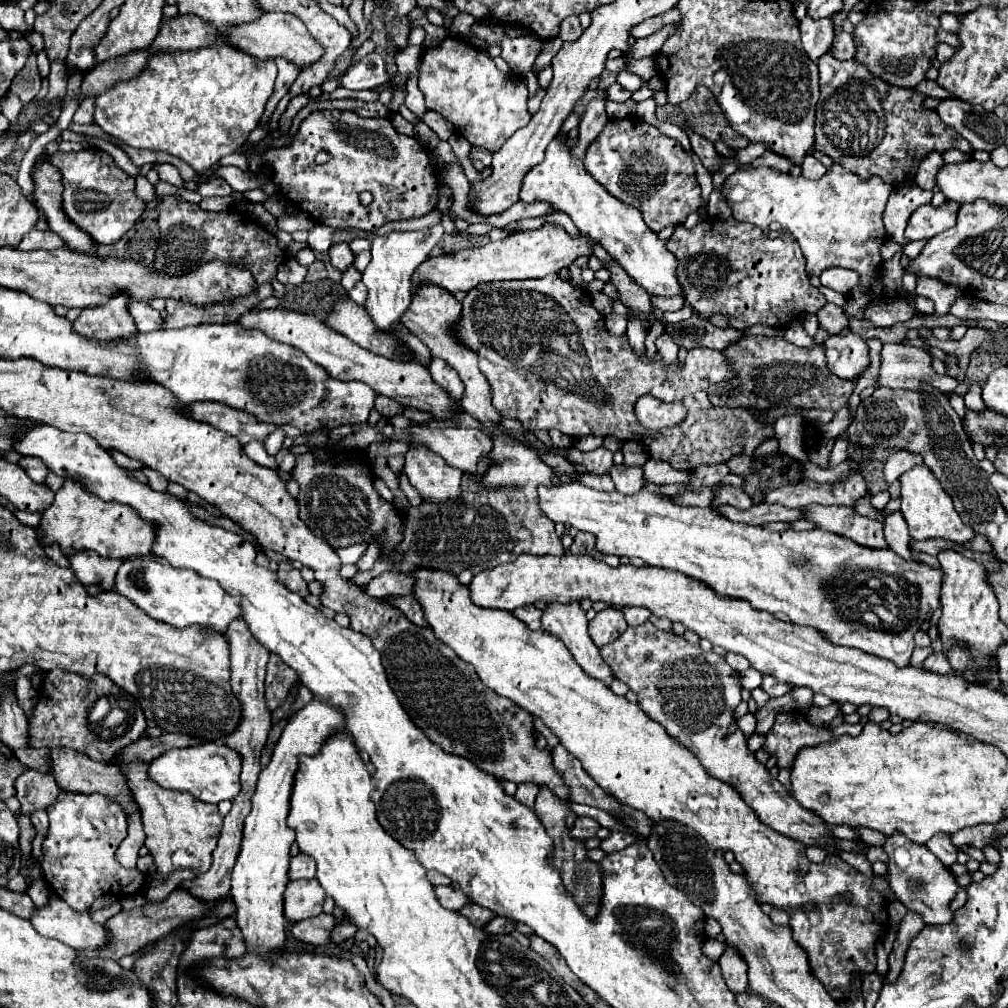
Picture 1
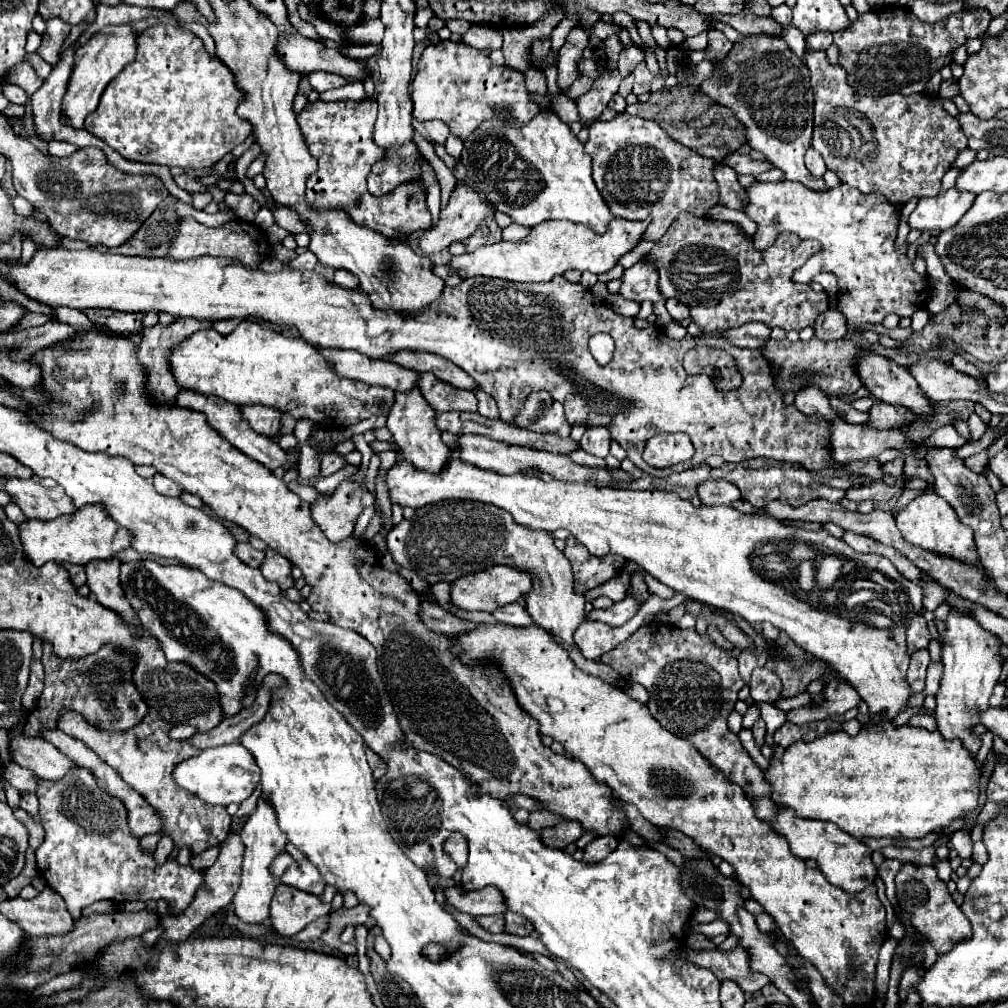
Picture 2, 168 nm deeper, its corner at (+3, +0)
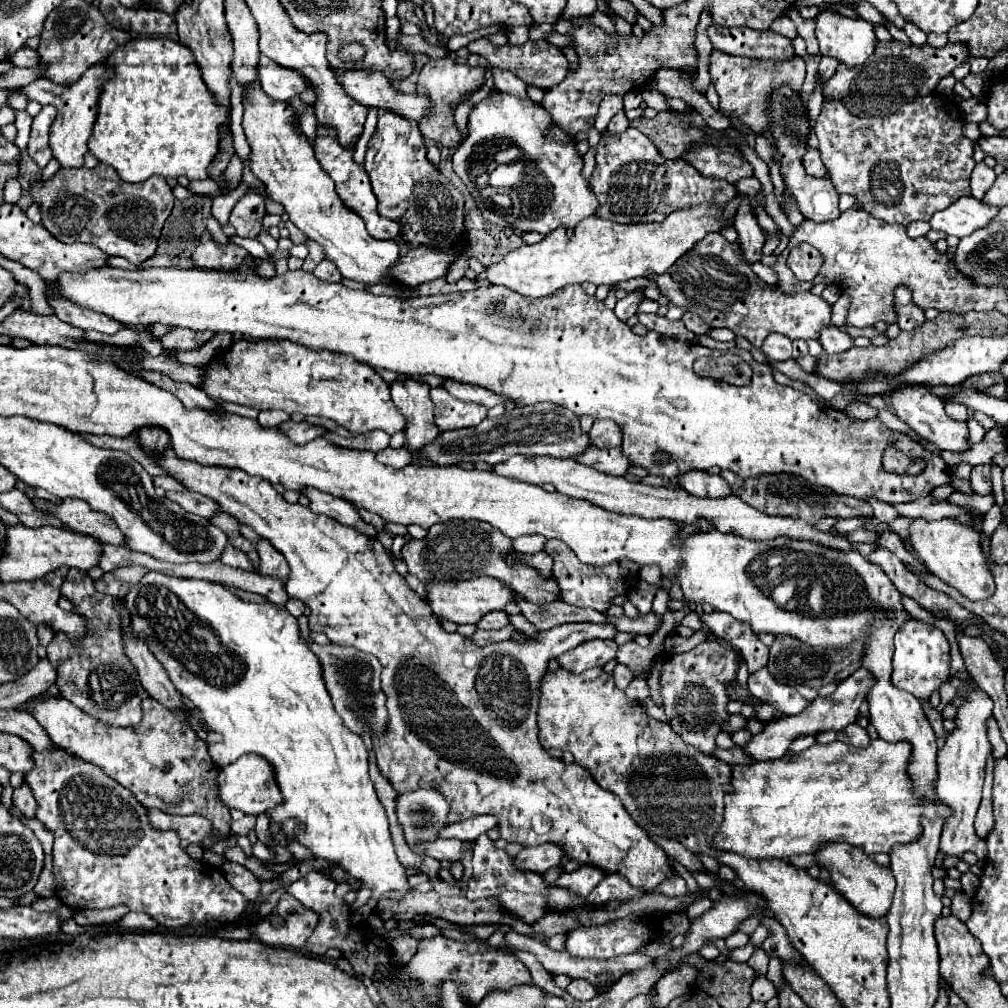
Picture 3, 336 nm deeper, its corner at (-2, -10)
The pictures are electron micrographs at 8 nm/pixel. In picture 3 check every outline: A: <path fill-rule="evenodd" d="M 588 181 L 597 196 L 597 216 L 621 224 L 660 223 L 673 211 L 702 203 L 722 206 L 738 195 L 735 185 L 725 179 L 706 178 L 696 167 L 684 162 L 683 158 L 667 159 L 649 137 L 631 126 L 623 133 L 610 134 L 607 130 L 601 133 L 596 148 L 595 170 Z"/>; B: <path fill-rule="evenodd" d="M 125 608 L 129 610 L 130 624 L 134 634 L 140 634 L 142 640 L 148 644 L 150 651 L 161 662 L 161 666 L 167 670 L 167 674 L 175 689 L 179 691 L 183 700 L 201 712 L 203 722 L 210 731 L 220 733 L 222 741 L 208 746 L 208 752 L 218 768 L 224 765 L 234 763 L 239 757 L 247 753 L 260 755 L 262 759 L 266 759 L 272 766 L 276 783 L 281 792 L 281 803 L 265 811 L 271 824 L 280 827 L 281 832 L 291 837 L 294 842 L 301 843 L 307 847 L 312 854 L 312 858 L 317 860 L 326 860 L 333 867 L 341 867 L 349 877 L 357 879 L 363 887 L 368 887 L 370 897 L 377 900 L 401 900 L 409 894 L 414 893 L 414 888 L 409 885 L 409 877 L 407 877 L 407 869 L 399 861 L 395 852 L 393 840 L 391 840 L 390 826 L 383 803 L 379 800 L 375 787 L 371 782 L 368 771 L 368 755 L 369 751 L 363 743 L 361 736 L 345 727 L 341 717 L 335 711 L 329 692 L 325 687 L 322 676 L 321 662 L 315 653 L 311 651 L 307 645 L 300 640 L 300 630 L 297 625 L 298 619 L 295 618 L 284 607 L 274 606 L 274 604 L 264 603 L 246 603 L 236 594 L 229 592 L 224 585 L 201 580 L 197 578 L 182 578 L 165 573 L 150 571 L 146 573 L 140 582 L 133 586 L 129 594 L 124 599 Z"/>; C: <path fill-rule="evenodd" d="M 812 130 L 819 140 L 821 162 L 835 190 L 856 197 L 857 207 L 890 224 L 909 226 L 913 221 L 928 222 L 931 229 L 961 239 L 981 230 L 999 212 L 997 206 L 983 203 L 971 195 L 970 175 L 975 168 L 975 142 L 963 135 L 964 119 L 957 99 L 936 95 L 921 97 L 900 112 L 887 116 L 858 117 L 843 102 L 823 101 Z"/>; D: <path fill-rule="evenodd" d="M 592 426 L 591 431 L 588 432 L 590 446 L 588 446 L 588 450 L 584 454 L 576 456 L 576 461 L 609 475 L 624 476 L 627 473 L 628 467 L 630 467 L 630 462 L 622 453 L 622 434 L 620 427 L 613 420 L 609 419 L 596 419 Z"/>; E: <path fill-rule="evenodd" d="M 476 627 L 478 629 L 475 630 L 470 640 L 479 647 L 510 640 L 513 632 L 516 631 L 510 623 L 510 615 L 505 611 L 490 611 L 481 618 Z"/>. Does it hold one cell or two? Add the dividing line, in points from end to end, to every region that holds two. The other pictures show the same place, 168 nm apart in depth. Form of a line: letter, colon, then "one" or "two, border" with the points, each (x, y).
A: one
B: one
C: two, border (970, 194), (962, 195), (944, 209), (938, 210), (928, 222)
D: two, border (590, 445), (592, 444), (599, 448), (620, 448)
E: two, border (511, 626), (507, 625), (498, 629), (478, 629)

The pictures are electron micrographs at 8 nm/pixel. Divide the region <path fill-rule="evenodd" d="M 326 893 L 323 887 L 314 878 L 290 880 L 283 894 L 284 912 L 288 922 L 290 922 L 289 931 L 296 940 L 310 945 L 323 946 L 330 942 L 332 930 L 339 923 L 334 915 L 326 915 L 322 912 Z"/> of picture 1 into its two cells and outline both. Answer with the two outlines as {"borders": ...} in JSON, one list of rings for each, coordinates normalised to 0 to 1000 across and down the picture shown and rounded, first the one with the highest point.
{"borders":[[[[312,871],[288,873],[281,887],[282,905],[288,917],[317,908],[323,886]]],[[[319,905],[313,910],[288,917],[286,923],[294,933],[300,936],[320,938],[327,935],[329,923],[335,916],[336,914],[331,911],[331,908],[323,908]]]]}

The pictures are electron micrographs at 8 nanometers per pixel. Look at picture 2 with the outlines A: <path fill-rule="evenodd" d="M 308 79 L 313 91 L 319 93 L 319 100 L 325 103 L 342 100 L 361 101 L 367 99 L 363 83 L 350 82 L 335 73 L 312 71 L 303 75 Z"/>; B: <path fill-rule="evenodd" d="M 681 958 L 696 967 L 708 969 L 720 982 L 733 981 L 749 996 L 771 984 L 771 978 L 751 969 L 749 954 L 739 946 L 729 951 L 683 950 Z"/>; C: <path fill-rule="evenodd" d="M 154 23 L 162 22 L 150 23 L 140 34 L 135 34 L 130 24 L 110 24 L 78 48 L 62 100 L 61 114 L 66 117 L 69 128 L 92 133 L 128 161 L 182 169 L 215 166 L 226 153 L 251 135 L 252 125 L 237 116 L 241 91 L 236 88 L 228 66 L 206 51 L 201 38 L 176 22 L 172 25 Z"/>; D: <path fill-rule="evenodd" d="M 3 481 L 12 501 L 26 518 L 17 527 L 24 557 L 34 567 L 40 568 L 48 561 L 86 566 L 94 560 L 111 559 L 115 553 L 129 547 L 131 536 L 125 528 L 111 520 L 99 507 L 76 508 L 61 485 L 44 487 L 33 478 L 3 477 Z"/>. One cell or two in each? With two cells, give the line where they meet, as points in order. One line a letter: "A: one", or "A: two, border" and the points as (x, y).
A: two, border (348, 83), (335, 88), (328, 88), (319, 93)
B: one
C: two, border (137, 34), (134, 58), (107, 83), (99, 96), (96, 108), (85, 117), (83, 129)
D: two, border (77, 508), (71, 515), (62, 515), (54, 519), (26, 518)

